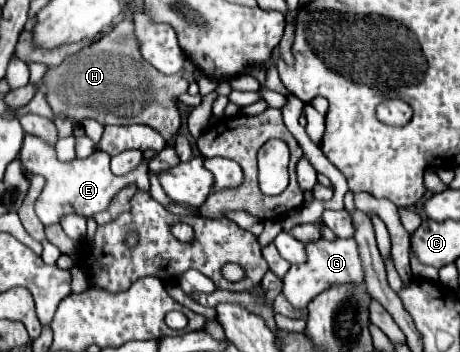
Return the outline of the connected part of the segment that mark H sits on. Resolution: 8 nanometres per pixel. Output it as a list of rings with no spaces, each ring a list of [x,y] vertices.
[[[131,19],[121,21],[115,29],[107,31],[103,39],[71,55],[57,69],[49,69],[45,79],[47,103],[53,113],[63,113],[75,123],[85,117],[95,119],[101,125],[141,123],[157,129],[165,141],[171,141],[181,129],[177,95],[186,93],[189,86],[183,77],[183,69],[165,75],[151,67],[141,55],[141,45],[135,37],[135,25]]]

